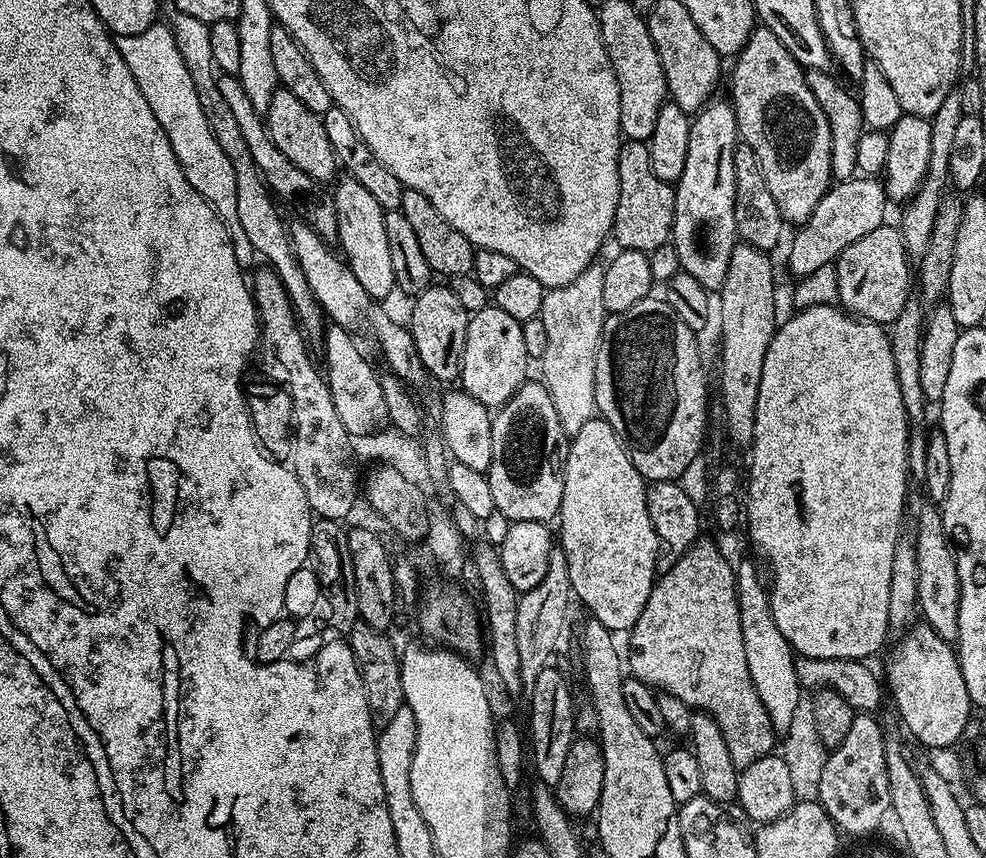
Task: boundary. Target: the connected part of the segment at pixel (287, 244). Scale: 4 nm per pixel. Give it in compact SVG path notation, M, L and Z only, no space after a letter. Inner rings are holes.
M175 13L170 20L170 27L174 34L174 42L181 51L182 62L193 79L194 88L197 91L198 102L205 112L206 122L210 130L214 130L214 136L218 146L226 153L226 158L234 169L234 178L238 185L238 222L250 238L250 246L256 251L257 257L266 259L267 267L278 274L286 294L290 298L290 306L296 315L296 324L300 328L304 339L311 351L316 354L324 351L324 330L326 317L324 307L314 298L314 290L310 290L310 282L306 282L306 274L302 274L302 266L292 249L292 238L288 234L285 217L280 217L278 201L268 188L268 183L261 177L260 171L254 165L250 150L247 149L243 135L239 132L239 125L230 106L223 100L221 90L217 86L216 67L211 53L210 30L208 24L201 19L189 15Z

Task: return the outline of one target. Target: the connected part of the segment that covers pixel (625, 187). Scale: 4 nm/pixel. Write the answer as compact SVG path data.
M625 139L620 145L618 154L618 210L616 221L612 223L611 235L616 236L621 249L629 248L639 252L651 253L656 247L669 243L672 235L672 223L674 222L674 206L676 205L676 190L669 181L658 178L654 174L654 166L650 162L650 150L643 140Z

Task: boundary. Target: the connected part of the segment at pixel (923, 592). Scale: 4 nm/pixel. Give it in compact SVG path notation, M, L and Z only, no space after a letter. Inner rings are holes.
M925 503L917 520L917 603L923 623L932 627L938 638L955 642L958 638L958 602L960 601L960 579L952 541L944 529L941 509L935 503Z

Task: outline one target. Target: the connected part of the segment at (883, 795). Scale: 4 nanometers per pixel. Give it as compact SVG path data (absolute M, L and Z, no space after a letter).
M856 714L840 745L833 747L822 770L818 802L841 833L868 836L888 816L891 809L887 782L886 752L881 721L872 714Z

